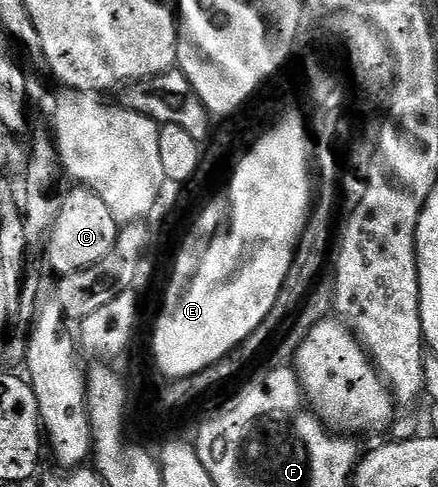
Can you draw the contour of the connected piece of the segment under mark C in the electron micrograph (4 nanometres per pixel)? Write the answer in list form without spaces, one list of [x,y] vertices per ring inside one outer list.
[[[73,188],[67,193],[65,192],[62,199],[62,207],[54,230],[51,232],[49,246],[44,250],[45,261],[50,261],[50,266],[55,270],[55,275],[79,274],[80,271],[86,270],[89,266],[94,266],[97,262],[102,262],[111,252],[118,242],[118,231],[120,224],[112,216],[112,212],[108,208],[108,204],[104,204],[104,200],[100,200],[100,196],[96,196],[96,192],[85,188]]]

